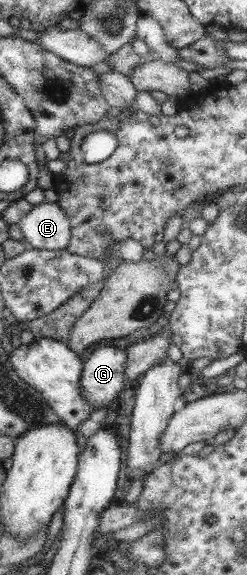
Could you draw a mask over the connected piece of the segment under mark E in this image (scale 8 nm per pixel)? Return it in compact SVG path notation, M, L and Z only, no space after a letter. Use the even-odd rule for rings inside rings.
M55 203L33 206L18 225L23 241L32 249L62 251L71 236L68 218Z

